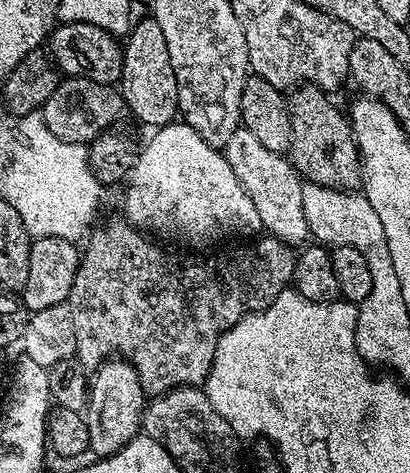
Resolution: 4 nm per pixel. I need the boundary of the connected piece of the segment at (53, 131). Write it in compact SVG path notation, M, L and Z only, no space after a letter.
M73 77L62 79L55 94L47 98L39 116L45 119L46 133L59 138L63 144L88 145L100 132L112 129L121 115L126 115L125 100L114 85L100 85L89 78Z

